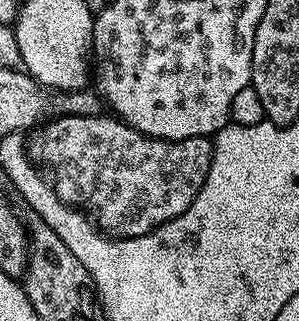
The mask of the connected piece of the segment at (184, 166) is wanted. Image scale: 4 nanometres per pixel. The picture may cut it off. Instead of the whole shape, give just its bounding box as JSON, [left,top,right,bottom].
[29,116,212,238]

